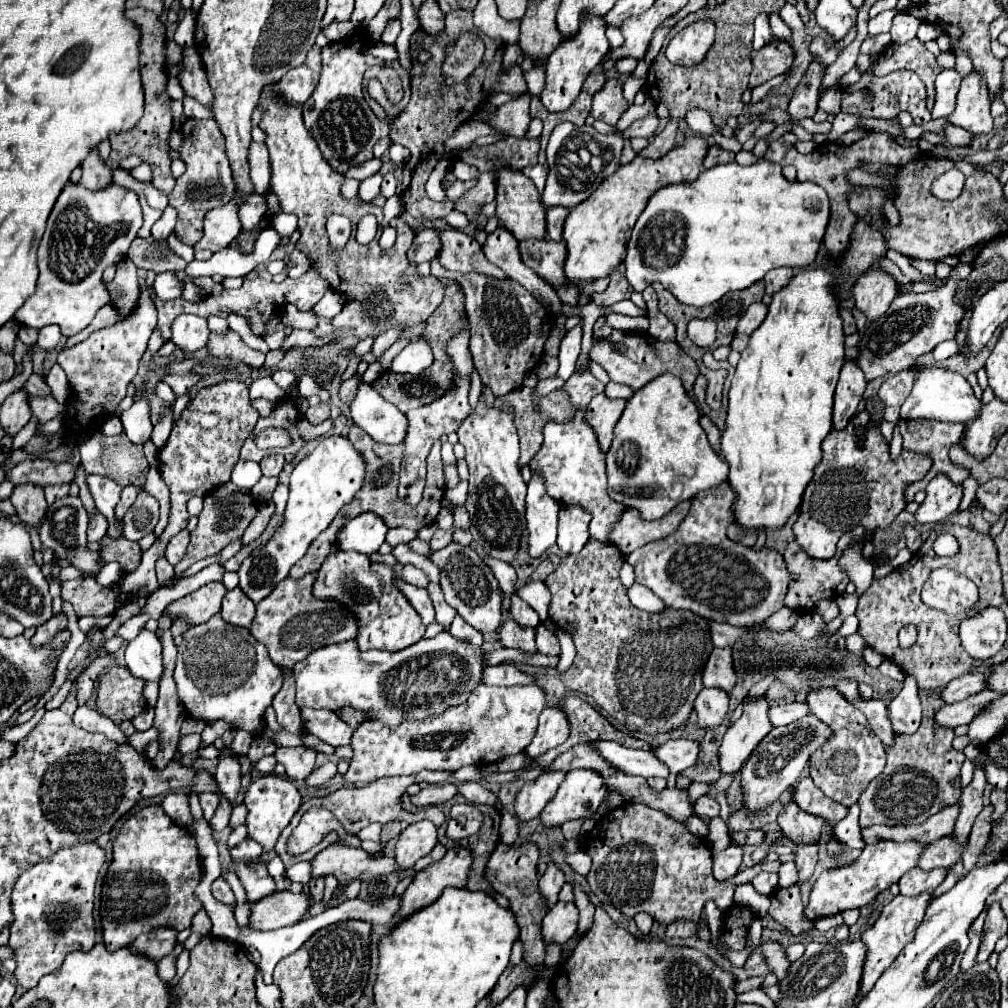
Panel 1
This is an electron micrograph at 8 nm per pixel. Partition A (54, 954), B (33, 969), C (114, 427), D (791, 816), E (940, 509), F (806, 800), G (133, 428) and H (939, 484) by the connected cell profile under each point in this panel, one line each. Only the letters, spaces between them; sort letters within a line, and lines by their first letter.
A B
C
D
E H
F
G

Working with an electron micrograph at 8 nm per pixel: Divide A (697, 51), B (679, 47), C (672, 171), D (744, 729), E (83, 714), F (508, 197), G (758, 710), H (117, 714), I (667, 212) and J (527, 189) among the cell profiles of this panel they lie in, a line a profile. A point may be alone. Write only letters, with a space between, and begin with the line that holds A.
A B
C
D G
E
F J
H
I

